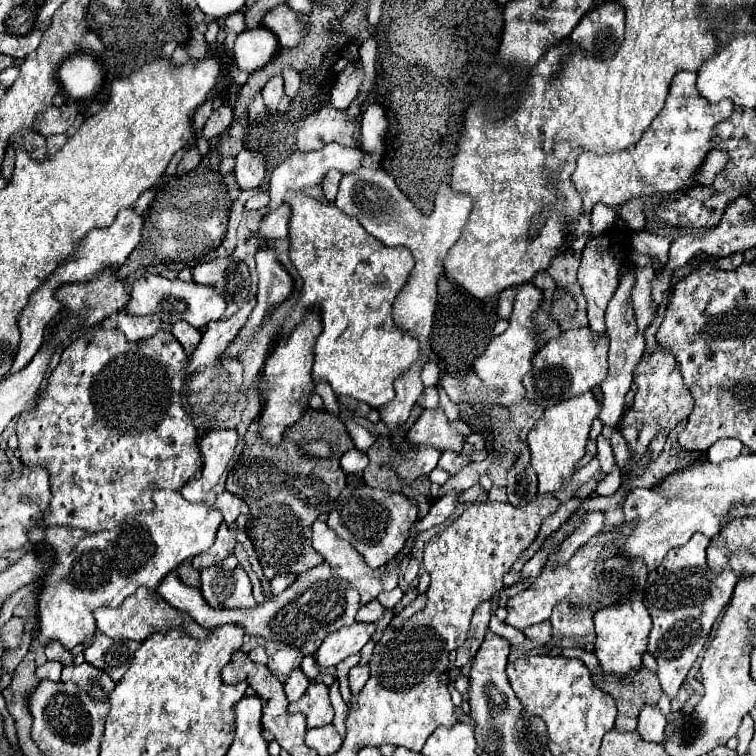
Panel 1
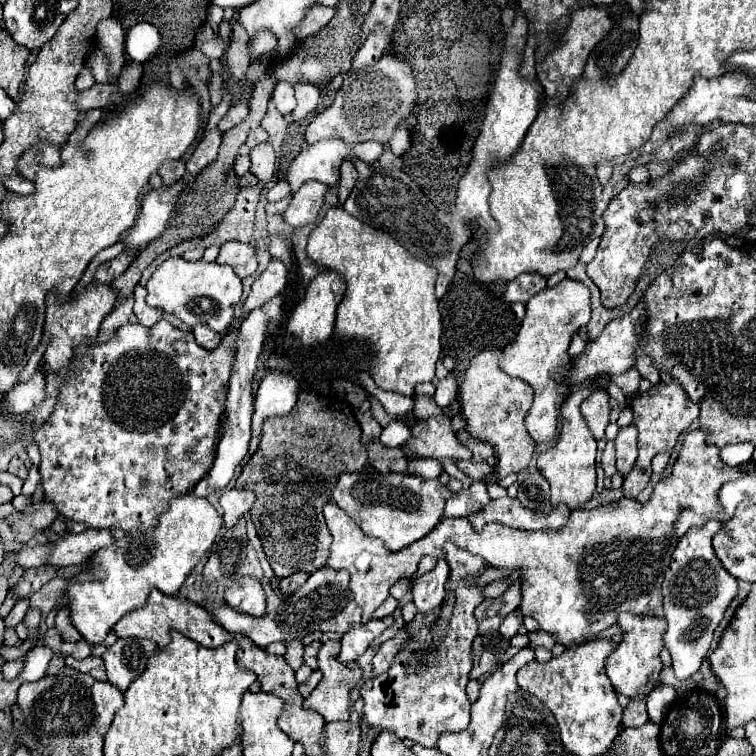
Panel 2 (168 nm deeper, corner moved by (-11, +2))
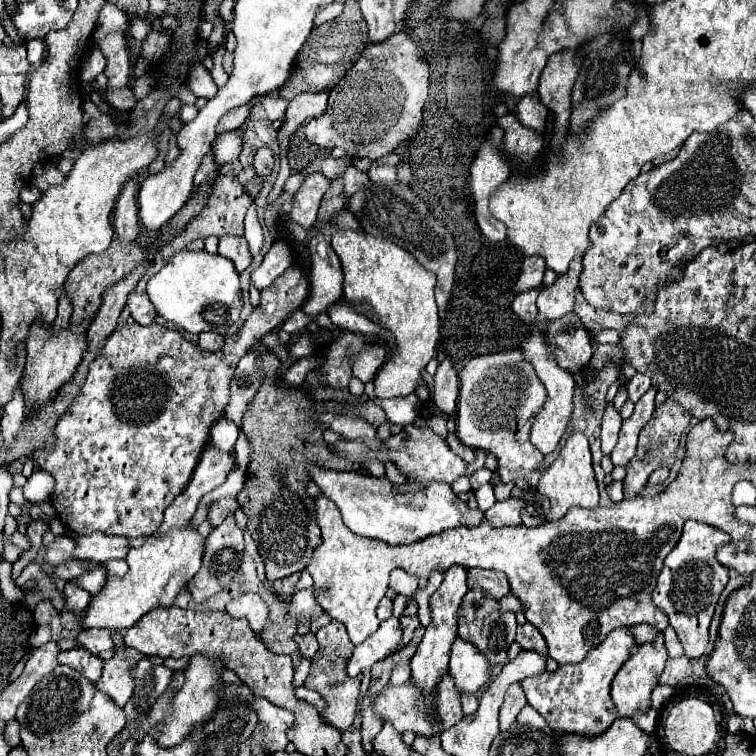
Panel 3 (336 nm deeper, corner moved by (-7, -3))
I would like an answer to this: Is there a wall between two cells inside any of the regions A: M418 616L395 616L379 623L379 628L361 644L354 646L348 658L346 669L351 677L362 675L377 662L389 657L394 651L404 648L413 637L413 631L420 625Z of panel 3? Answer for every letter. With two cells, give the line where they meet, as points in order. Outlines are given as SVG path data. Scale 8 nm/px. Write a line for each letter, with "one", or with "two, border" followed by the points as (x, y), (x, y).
A: two, border (399, 618), (401, 637), (396, 650)

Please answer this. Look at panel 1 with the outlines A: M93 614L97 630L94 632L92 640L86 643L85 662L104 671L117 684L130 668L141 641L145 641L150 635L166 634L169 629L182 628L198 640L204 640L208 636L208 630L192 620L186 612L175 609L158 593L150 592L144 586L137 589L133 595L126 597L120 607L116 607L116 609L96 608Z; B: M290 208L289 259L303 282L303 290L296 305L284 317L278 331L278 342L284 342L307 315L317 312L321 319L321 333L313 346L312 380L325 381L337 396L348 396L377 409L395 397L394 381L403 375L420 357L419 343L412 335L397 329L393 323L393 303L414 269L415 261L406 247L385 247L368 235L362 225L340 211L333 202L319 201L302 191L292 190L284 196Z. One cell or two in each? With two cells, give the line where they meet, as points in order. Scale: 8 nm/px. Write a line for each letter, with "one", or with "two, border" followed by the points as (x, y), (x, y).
A: two, border (97, 630), (113, 638), (130, 639), (140, 642)
B: one

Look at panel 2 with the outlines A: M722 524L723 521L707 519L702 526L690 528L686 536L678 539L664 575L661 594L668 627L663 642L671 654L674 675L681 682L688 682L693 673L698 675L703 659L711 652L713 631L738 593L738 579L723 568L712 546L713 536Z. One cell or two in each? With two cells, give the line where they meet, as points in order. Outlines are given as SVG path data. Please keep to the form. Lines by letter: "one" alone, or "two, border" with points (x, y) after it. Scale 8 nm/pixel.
A: one

